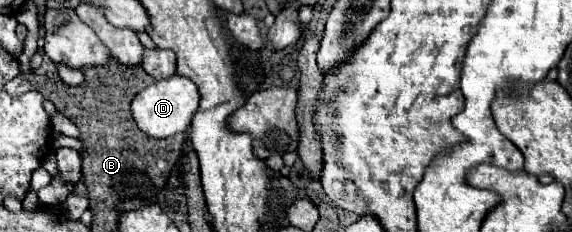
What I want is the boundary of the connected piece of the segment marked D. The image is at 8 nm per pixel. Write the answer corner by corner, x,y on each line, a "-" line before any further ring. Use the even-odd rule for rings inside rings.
174,74
170,78
158,80
158,82
150,84
148,88
140,90
134,96
130,108
132,108
132,116
138,124
138,128
142,132
146,132
148,136
154,136
154,138
168,138
176,132
188,130
190,120
198,108
198,102
200,102
200,94
198,94
198,88
190,82
190,78

